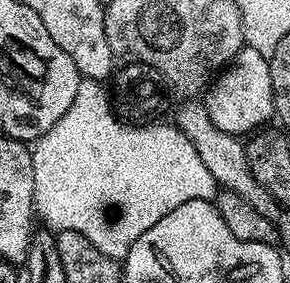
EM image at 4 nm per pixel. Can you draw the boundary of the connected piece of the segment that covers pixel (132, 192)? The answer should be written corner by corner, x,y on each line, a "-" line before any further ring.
83,78
77,88
77,96
73,96
73,104
69,104
69,112
65,112
65,116
61,116
61,120
57,120
57,124
53,124
53,128
49,128
34,143
31,150
31,159
33,160
33,180
35,181
35,207
41,222
43,218
44,224
47,225
44,227
55,232
60,230
81,232
81,236
85,236
89,240
89,244
93,244
93,248
105,252
105,256
122,260
126,258
127,249
135,243
137,236
149,232
149,228
153,228
153,224
157,224
157,220
161,220
161,216
173,212
173,208
177,208
189,200
214,199
217,194
217,183
213,172
209,172
209,168
205,168
204,161
197,154
197,148
193,148
191,141
179,131
178,125
139,127
126,126
125,123
118,122
115,119
114,112
111,111
111,102
107,99
107,88
104,83
97,80

